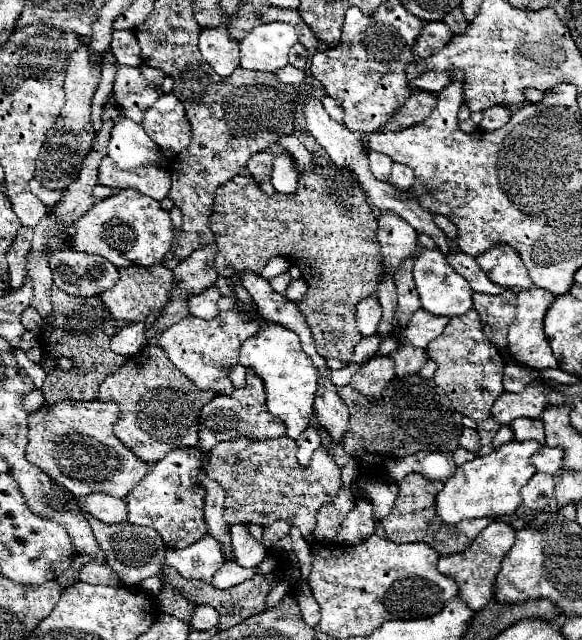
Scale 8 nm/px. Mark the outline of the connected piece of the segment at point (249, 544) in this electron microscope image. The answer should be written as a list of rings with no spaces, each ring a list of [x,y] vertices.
[[[247,525],[231,527],[231,547],[233,547],[233,561],[241,567],[255,567],[267,555],[265,545],[249,535]]]

